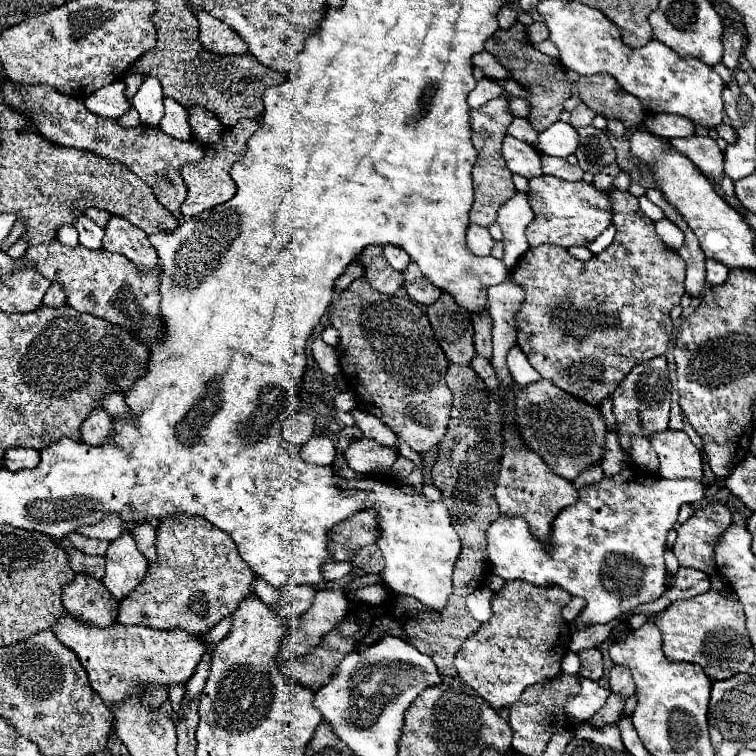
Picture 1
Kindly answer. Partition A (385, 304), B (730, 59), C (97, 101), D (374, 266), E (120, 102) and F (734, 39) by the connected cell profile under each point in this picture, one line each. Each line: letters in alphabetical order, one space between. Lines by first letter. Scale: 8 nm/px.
A
B F
C E
D

